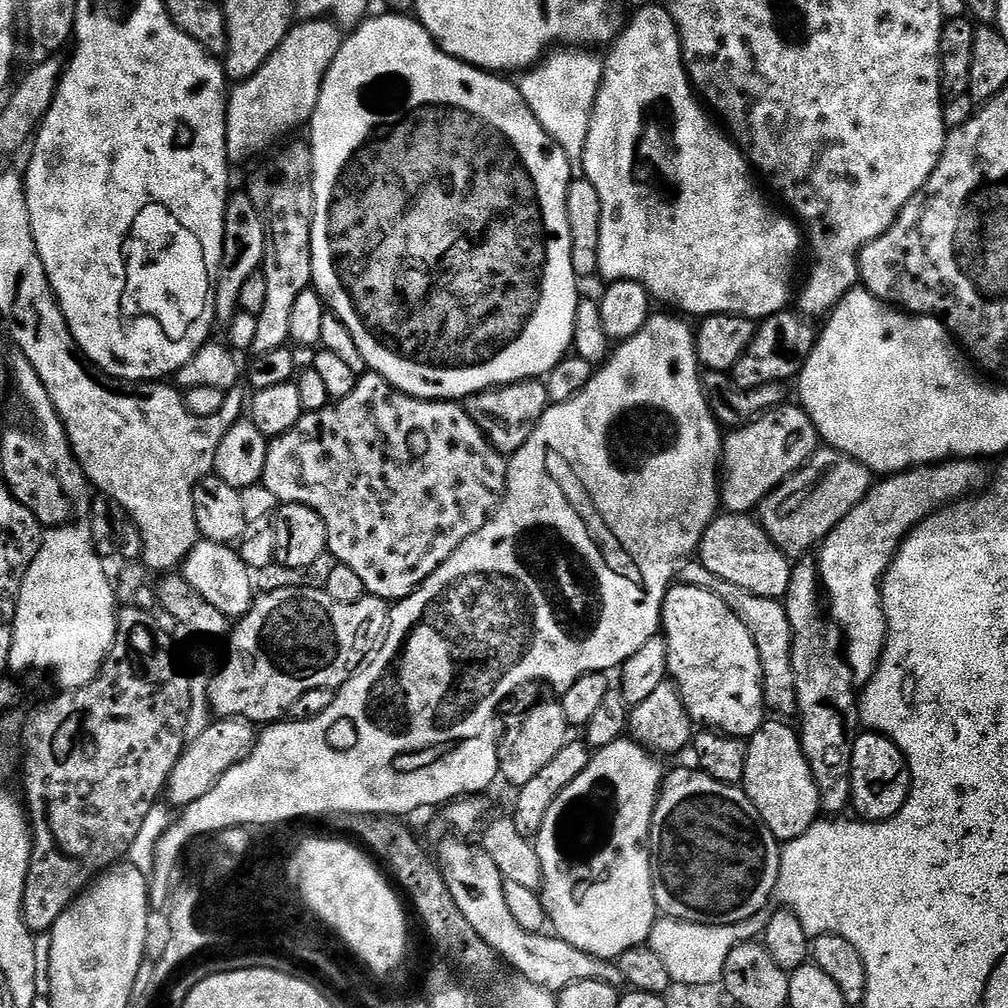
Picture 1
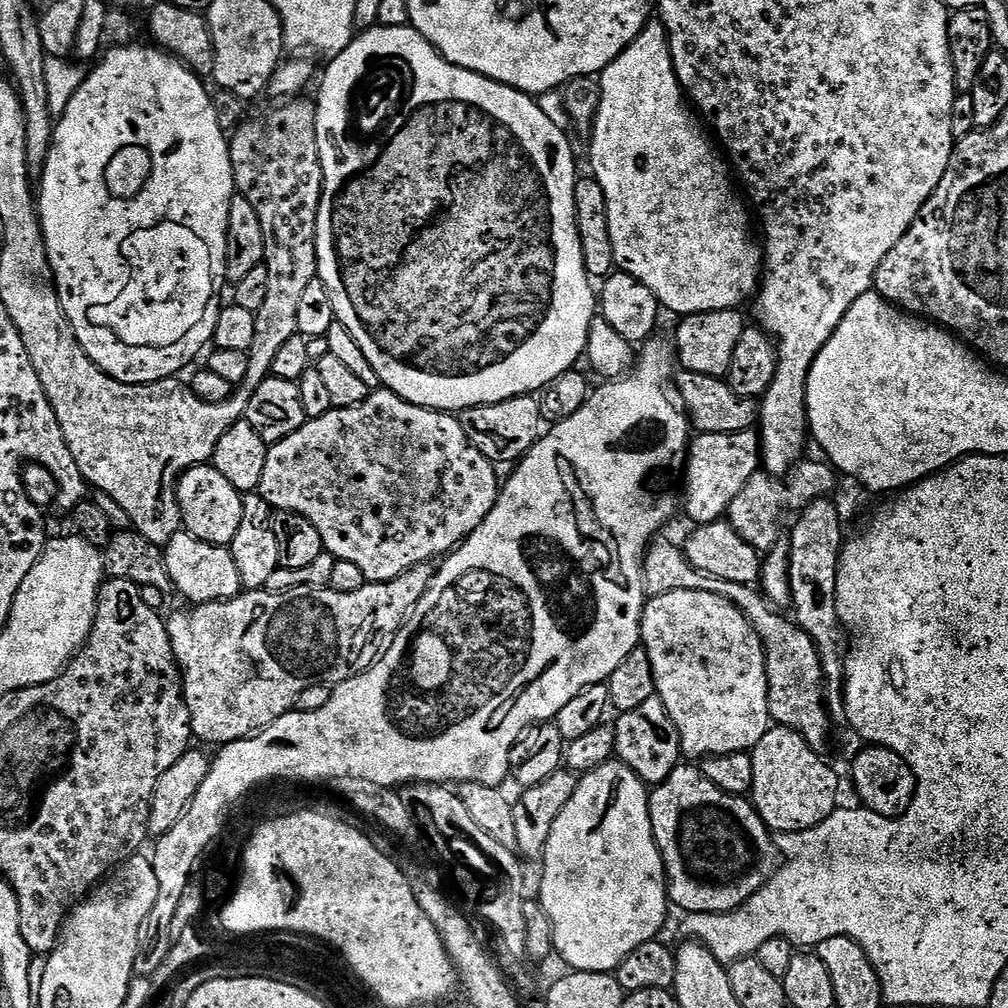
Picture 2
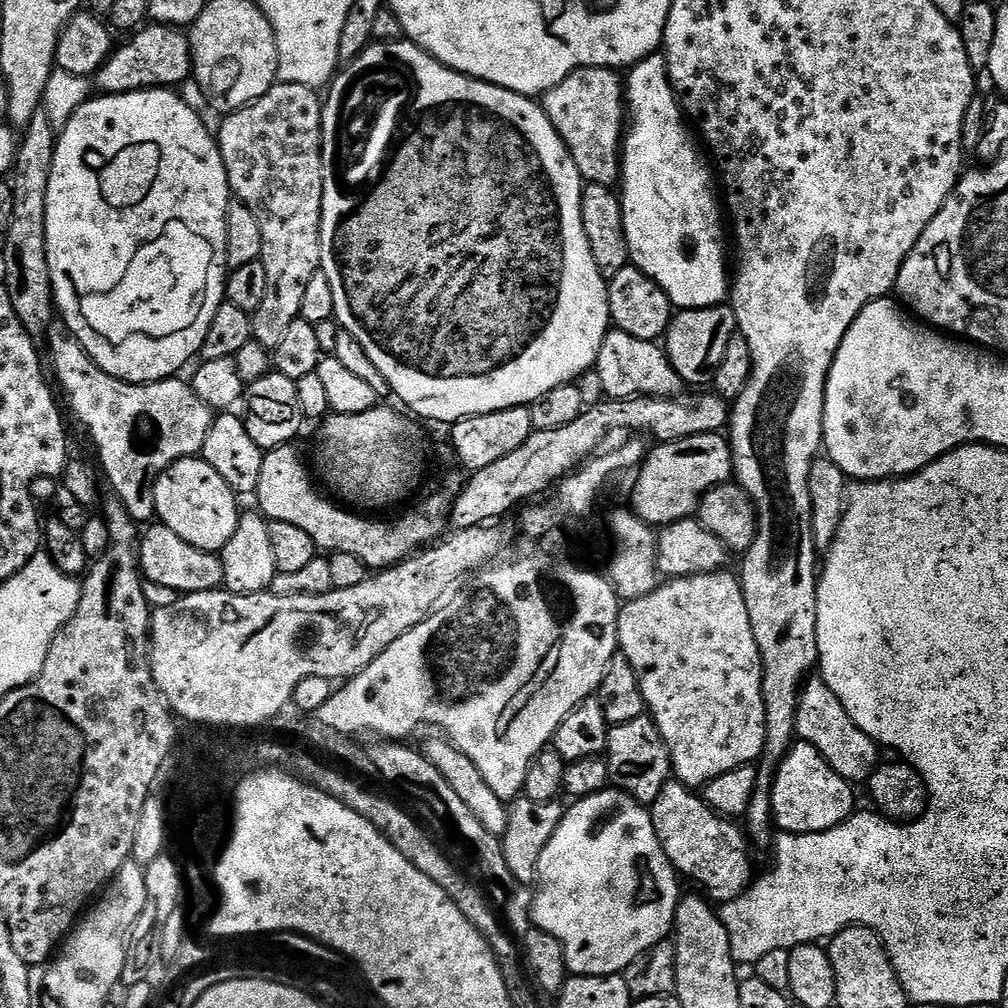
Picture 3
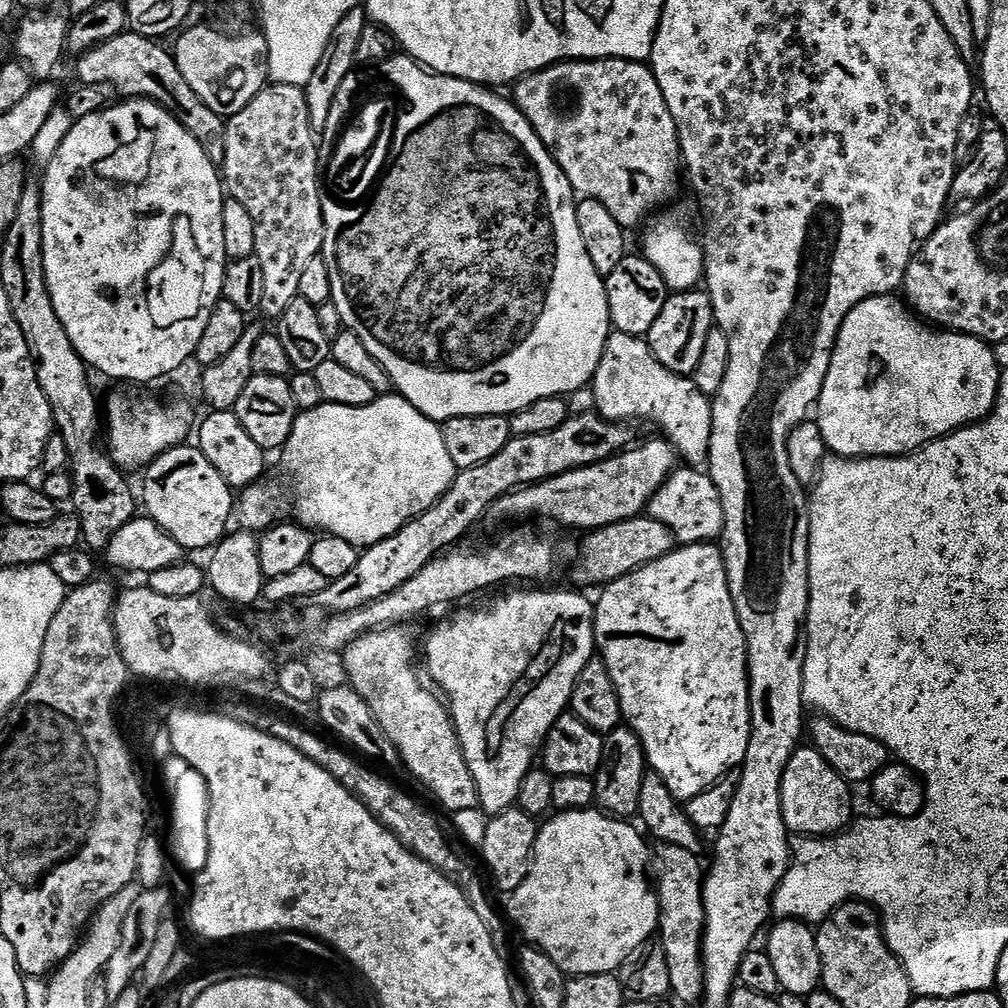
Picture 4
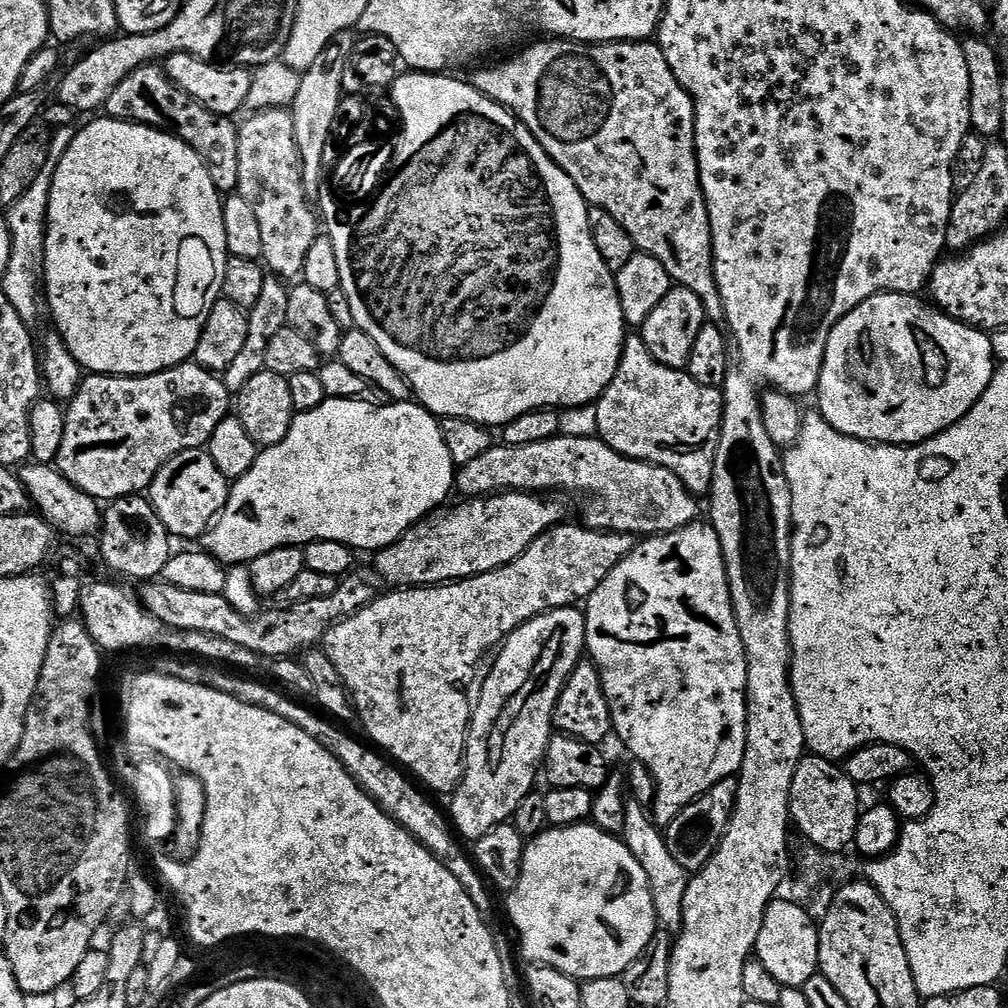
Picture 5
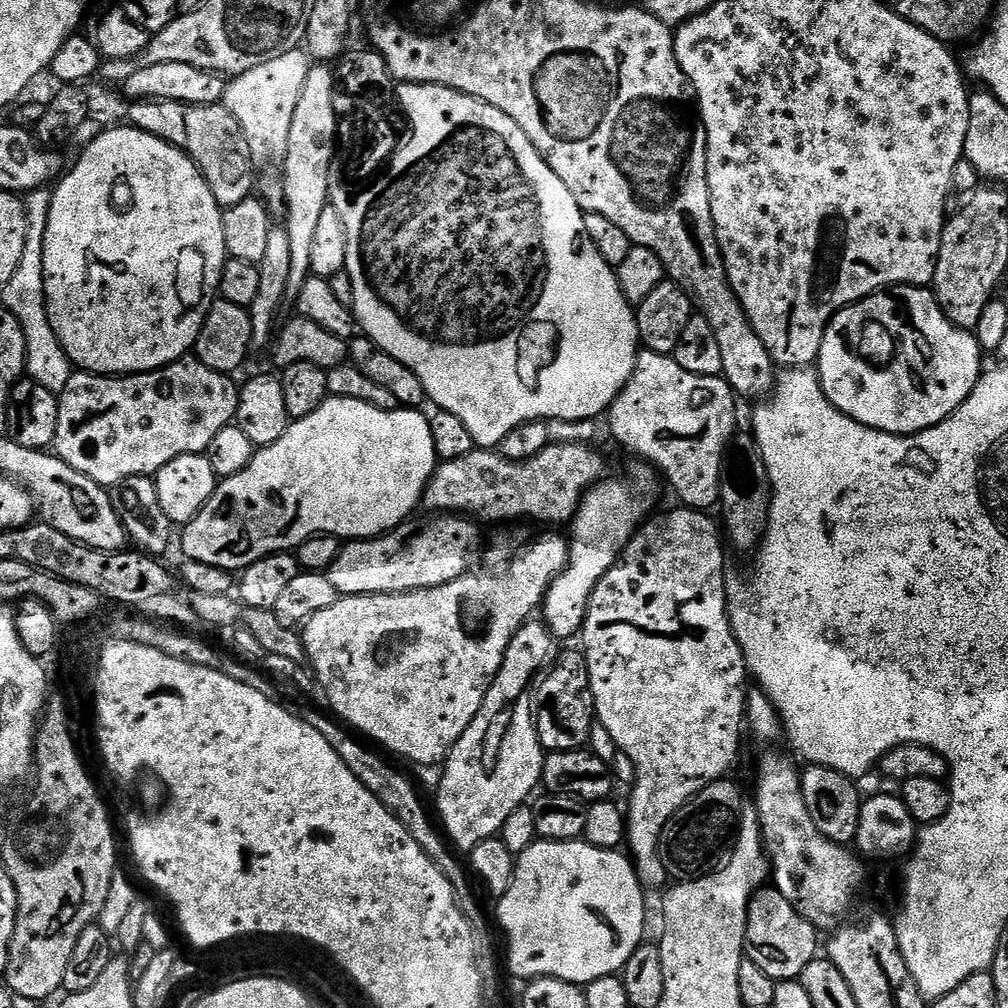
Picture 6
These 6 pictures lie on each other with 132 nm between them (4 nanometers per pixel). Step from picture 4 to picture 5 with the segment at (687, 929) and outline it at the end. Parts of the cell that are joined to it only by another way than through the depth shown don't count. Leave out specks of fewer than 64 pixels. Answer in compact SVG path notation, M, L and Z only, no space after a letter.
M628 800L622 839L630 852L634 854L634 858L638 858L642 870L646 870L657 925L669 933L679 933L684 921L684 903L690 874L678 863L674 854L670 854L670 846L666 846L661 825L652 819L649 809L639 804L637 800Z

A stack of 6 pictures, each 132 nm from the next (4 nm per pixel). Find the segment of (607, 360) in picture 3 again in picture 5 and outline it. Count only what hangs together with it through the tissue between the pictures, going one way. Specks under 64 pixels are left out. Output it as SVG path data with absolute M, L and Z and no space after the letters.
M632 334L625 339L624 349L618 362L618 370L614 374L610 386L606 386L606 390L600 395L595 406L596 413L598 414L599 439L607 442L618 454L629 456L631 460L645 460L646 462L657 464L666 470L670 470L672 473L677 474L678 478L682 479L683 485L697 496L707 495L711 491L714 462L716 461L716 451L718 450L718 442L720 441L720 423L724 421L724 393L721 389L702 386L698 382L694 382L694 378L690 378L687 371L671 368L670 366L662 366L648 353L639 335Z

